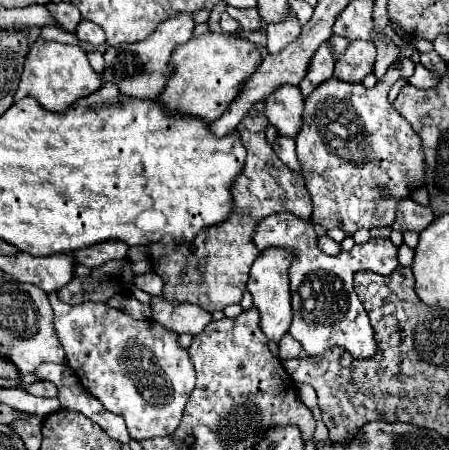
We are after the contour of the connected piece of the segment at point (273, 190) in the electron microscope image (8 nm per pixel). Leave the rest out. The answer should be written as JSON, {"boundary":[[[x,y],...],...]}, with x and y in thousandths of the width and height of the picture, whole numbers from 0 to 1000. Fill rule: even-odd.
{"boundary":[[[590,229],[568,233],[532,273],[528,291],[537,296],[537,313],[550,331],[550,362],[519,411],[523,464],[514,482],[492,500],[452,509],[425,536],[425,544],[394,544],[385,531],[359,531],[354,540],[332,544],[332,580],[341,589],[341,602],[367,629],[367,669],[430,673],[465,696],[497,691],[506,678],[532,673],[541,651],[550,647],[555,598],[563,580],[581,567],[581,558],[563,540],[563,518],[577,491],[626,469],[653,473],[666,487],[693,482],[697,456],[693,438],[684,433],[675,393],[639,376],[630,358],[621,358],[621,349],[590,309],[595,282],[599,269],[590,260]]]}

